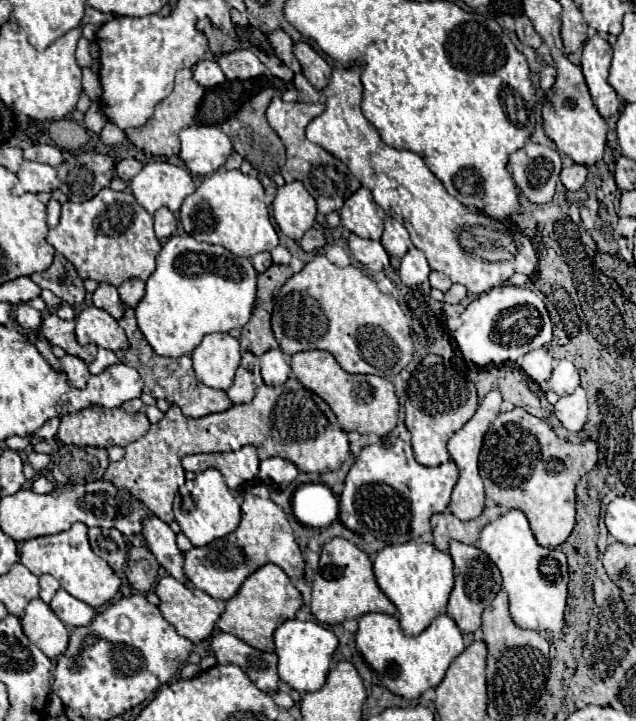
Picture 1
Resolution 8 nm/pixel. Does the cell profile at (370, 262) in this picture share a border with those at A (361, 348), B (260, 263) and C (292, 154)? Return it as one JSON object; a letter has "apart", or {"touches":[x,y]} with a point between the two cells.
{"A":{"touches":[371,270]},"B":"apart","C":"apart"}

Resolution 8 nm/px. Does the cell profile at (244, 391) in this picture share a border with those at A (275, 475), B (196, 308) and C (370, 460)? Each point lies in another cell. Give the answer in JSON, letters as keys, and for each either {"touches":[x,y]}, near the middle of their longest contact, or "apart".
{"A":"apart","B":"apart","C":"apart"}

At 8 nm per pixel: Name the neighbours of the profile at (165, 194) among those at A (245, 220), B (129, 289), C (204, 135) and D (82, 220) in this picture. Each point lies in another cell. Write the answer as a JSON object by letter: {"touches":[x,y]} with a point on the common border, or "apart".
{"A":{"touches":[186,197]},"B":"apart","C":{"touches":[190,172]},"D":{"touches":[138,203]}}

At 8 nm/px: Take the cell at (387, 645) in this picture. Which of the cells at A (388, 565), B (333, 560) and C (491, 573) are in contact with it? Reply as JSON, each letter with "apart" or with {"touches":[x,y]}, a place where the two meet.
{"A":{"touches":[418,633]},"B":{"touches":[376,611]},"C":{"touches":[454,621]}}

